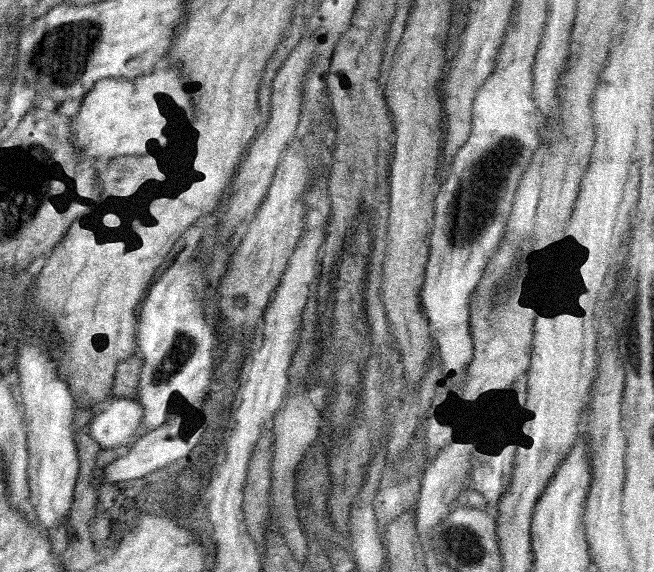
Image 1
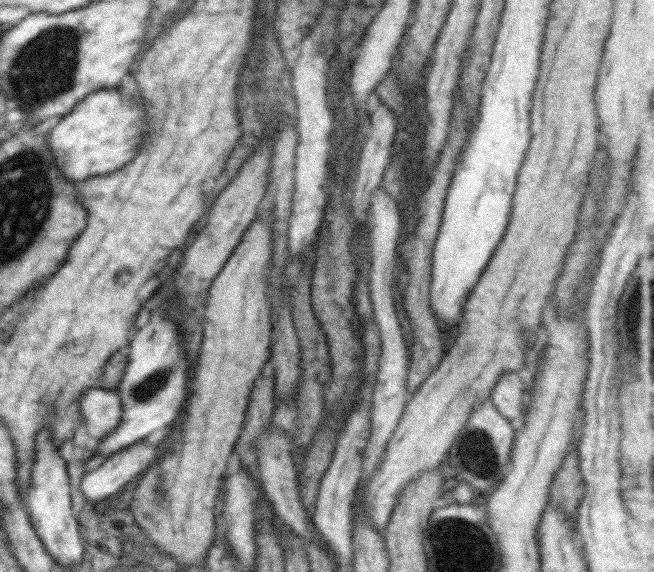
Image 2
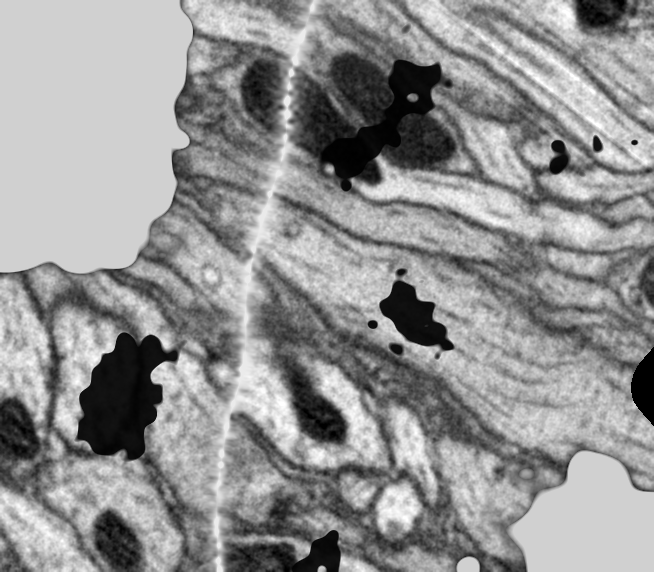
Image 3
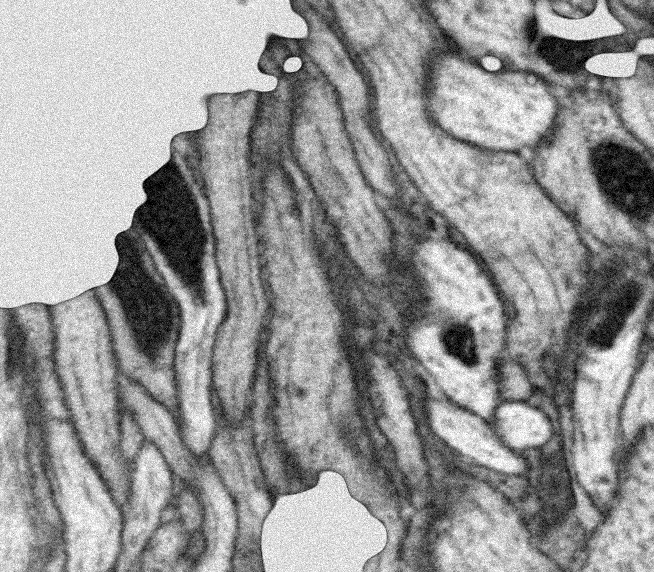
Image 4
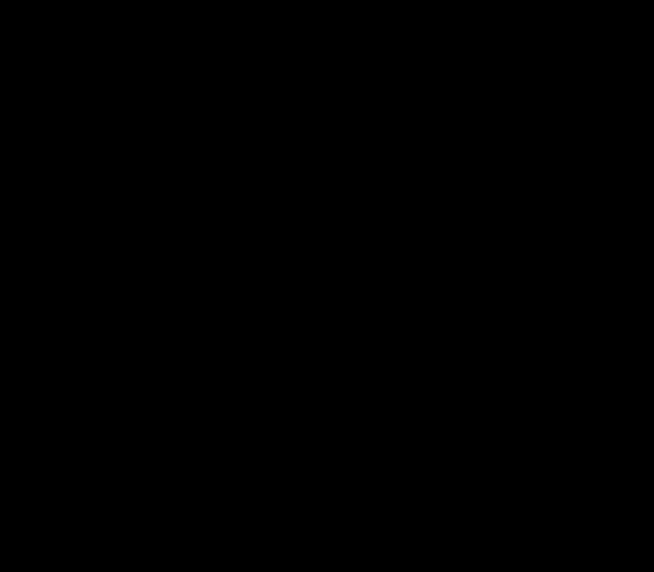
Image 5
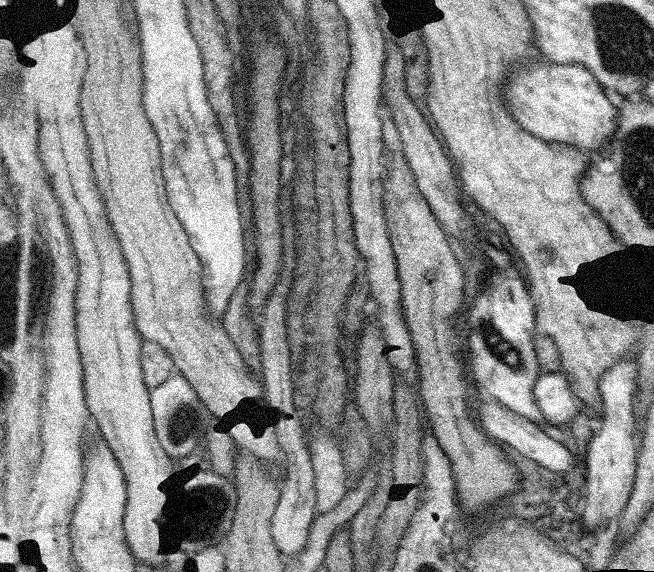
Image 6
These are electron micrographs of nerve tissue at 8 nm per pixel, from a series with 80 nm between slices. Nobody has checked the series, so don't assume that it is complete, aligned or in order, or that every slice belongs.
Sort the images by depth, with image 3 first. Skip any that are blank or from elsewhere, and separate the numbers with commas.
3, 4, 1, 6, 2

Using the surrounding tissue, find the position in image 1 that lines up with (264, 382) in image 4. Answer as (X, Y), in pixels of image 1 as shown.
(382, 377)

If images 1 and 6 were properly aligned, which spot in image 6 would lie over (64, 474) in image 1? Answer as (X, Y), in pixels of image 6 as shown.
(598, 455)

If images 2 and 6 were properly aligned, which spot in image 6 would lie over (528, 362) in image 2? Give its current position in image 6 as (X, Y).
(139, 325)

